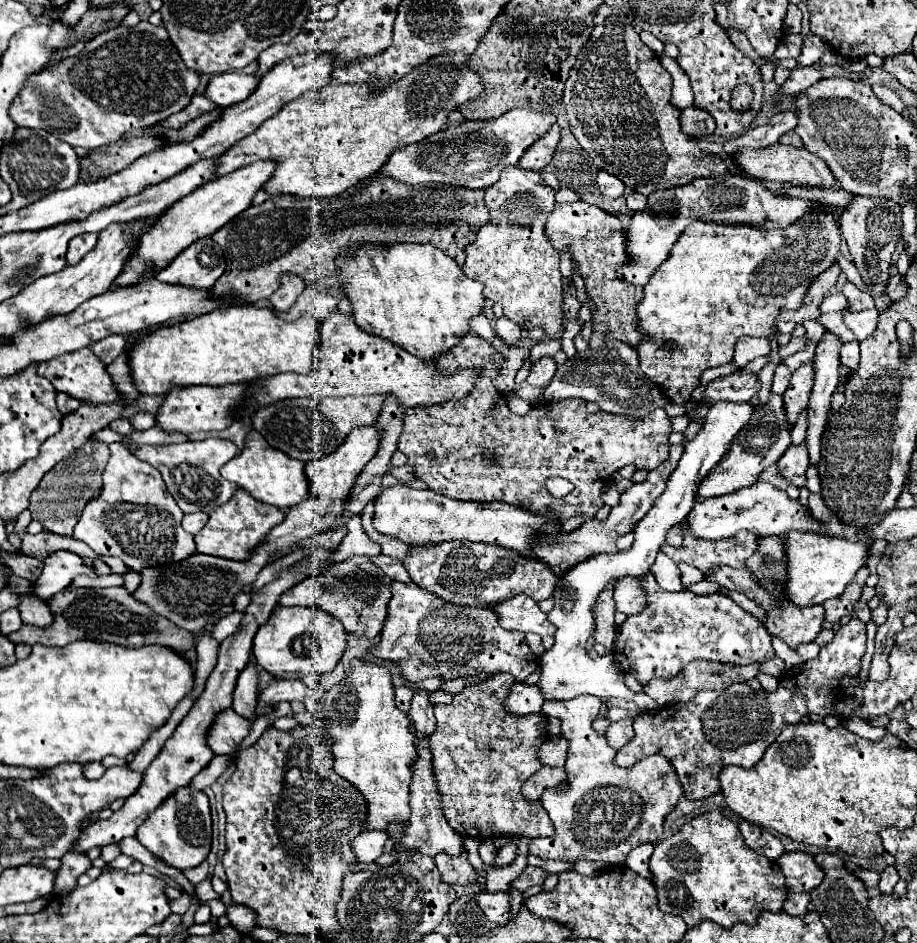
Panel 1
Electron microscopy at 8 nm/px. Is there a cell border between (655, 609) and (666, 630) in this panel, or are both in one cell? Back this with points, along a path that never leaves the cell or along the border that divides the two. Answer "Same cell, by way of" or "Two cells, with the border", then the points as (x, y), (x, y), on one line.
Same cell, by way of (662, 618)

